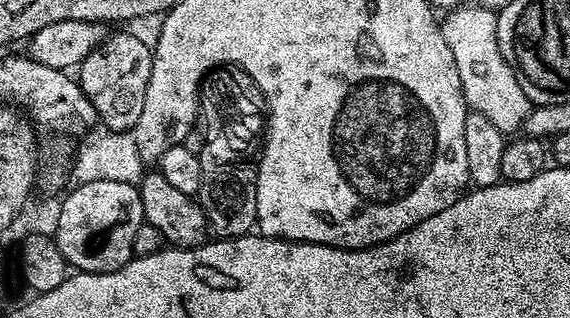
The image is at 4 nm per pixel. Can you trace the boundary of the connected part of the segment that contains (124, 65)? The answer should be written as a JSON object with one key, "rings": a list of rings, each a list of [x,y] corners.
{"rings":[[[111,32],[77,66],[78,86],[88,95],[98,121],[112,132],[132,131],[144,111],[144,95],[148,95],[148,79],[152,79],[152,49],[145,46],[137,32]]]}

